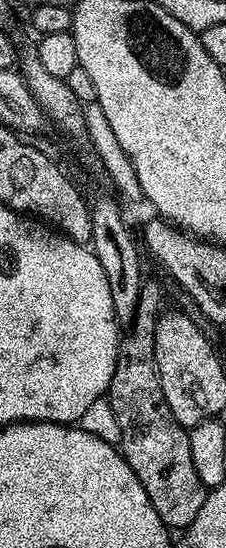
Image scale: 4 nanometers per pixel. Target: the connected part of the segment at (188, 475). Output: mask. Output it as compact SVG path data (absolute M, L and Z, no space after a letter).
M147 279L140 290L140 302L134 315L129 321L130 333L121 337L118 346L118 361L112 374L112 382L108 399L112 406L112 414L116 414L116 422L120 422L120 451L126 457L128 466L140 478L140 486L144 486L144 494L148 494L148 502L156 510L158 519L166 523L171 530L184 530L200 514L200 506L204 506L208 489L200 482L200 474L196 474L196 466L192 466L192 446L190 433L176 422L168 402L164 398L164 390L160 386L160 374L156 366L156 322L162 315L166 304L166 292L156 281Z

